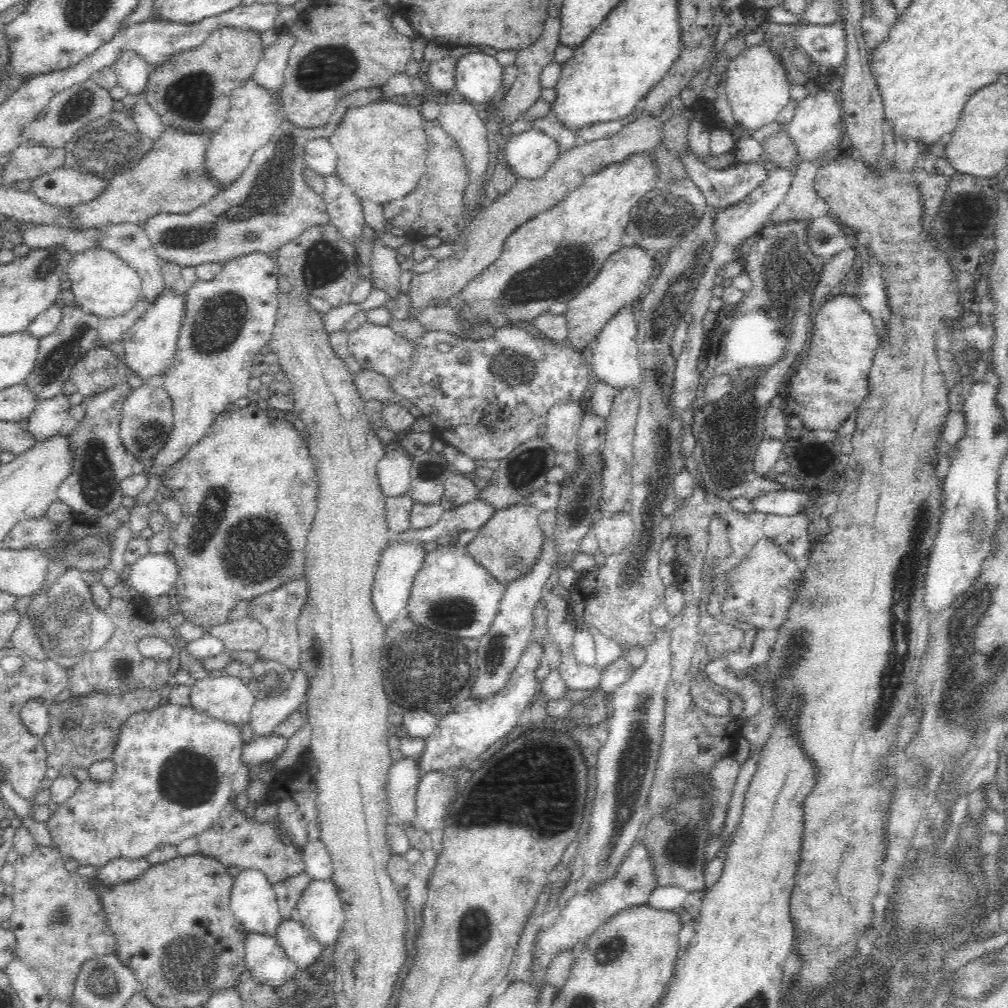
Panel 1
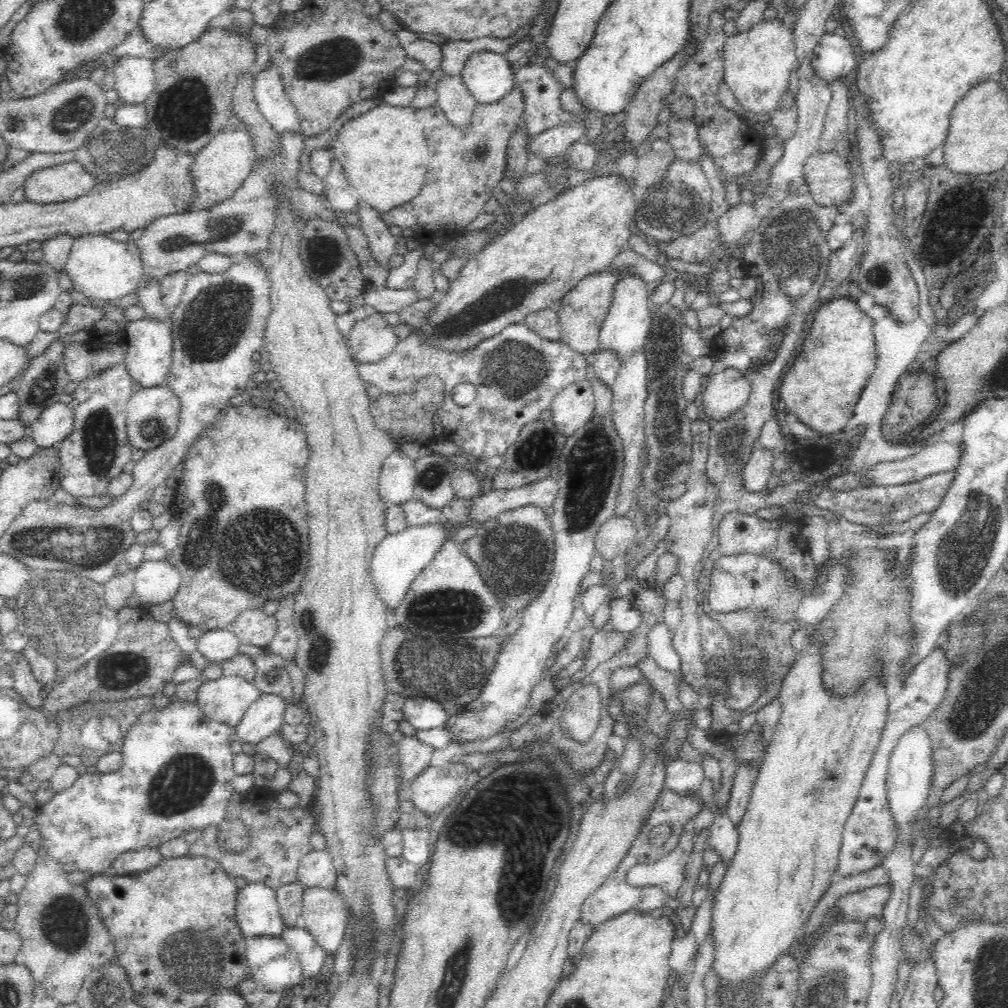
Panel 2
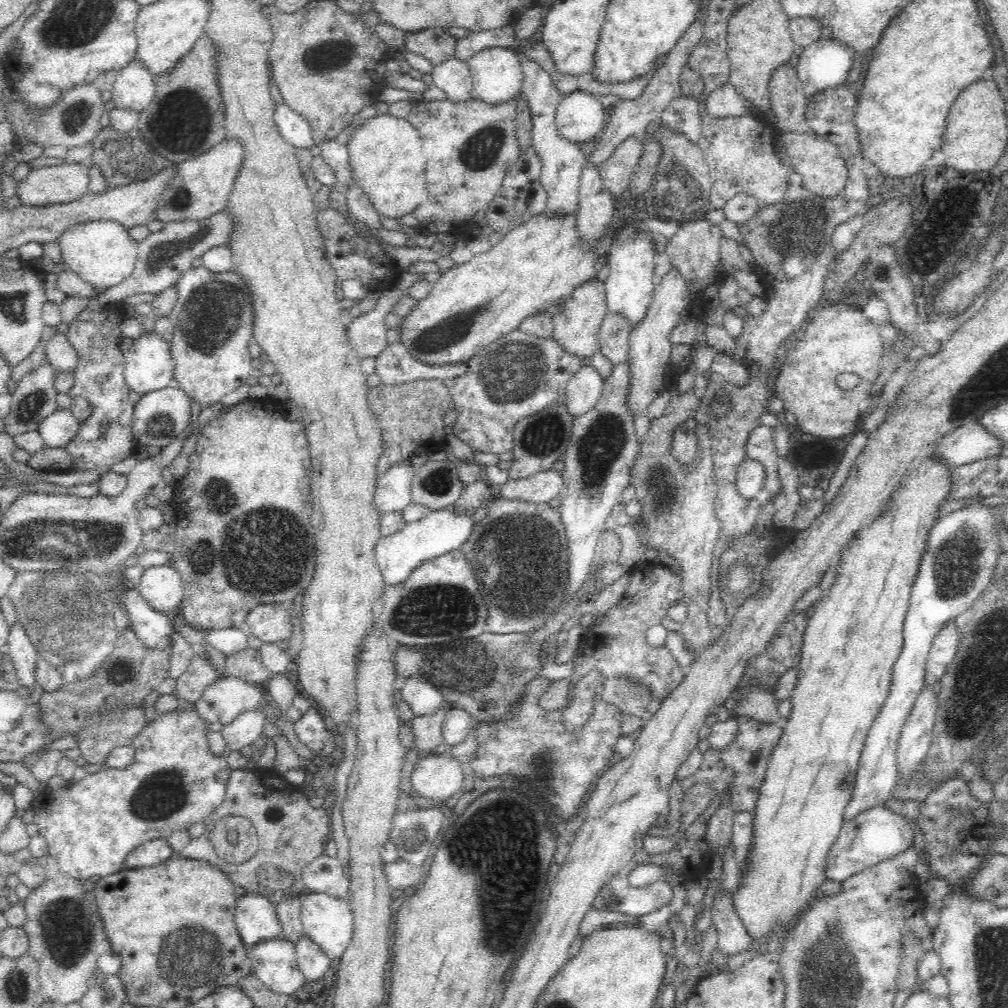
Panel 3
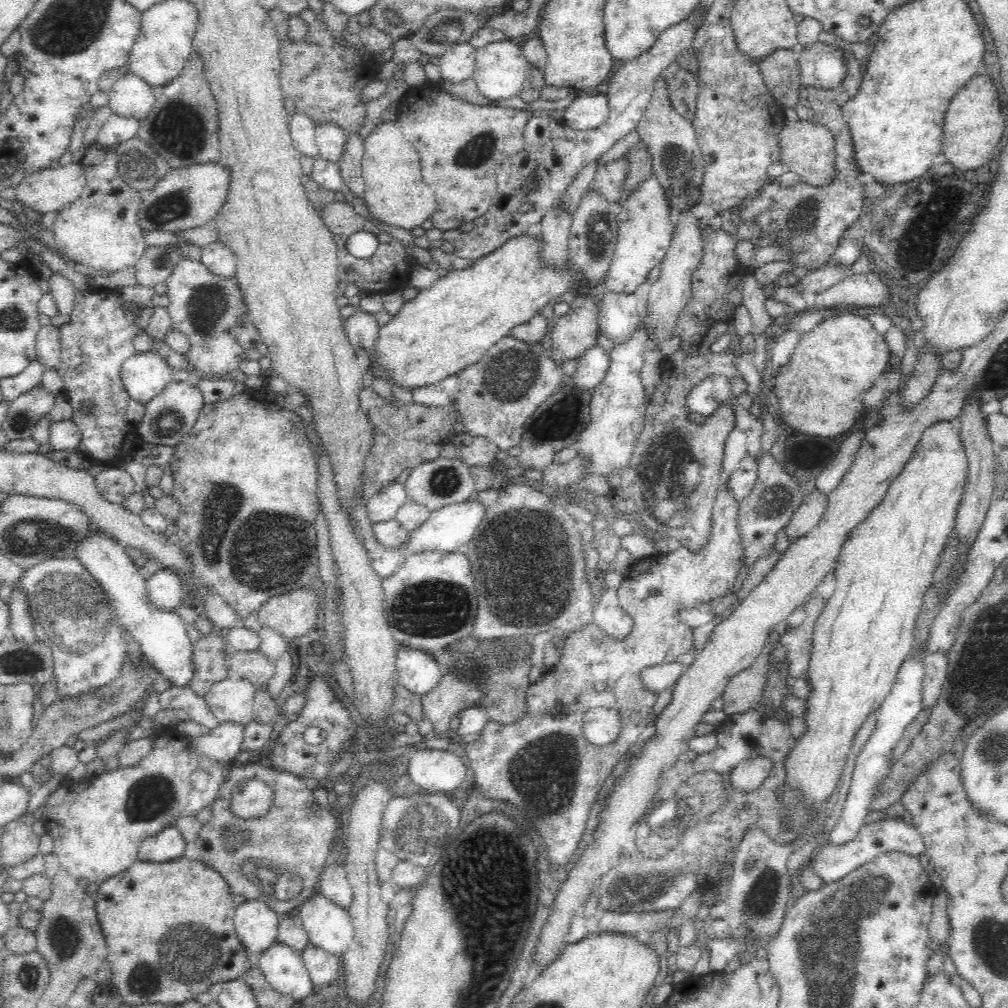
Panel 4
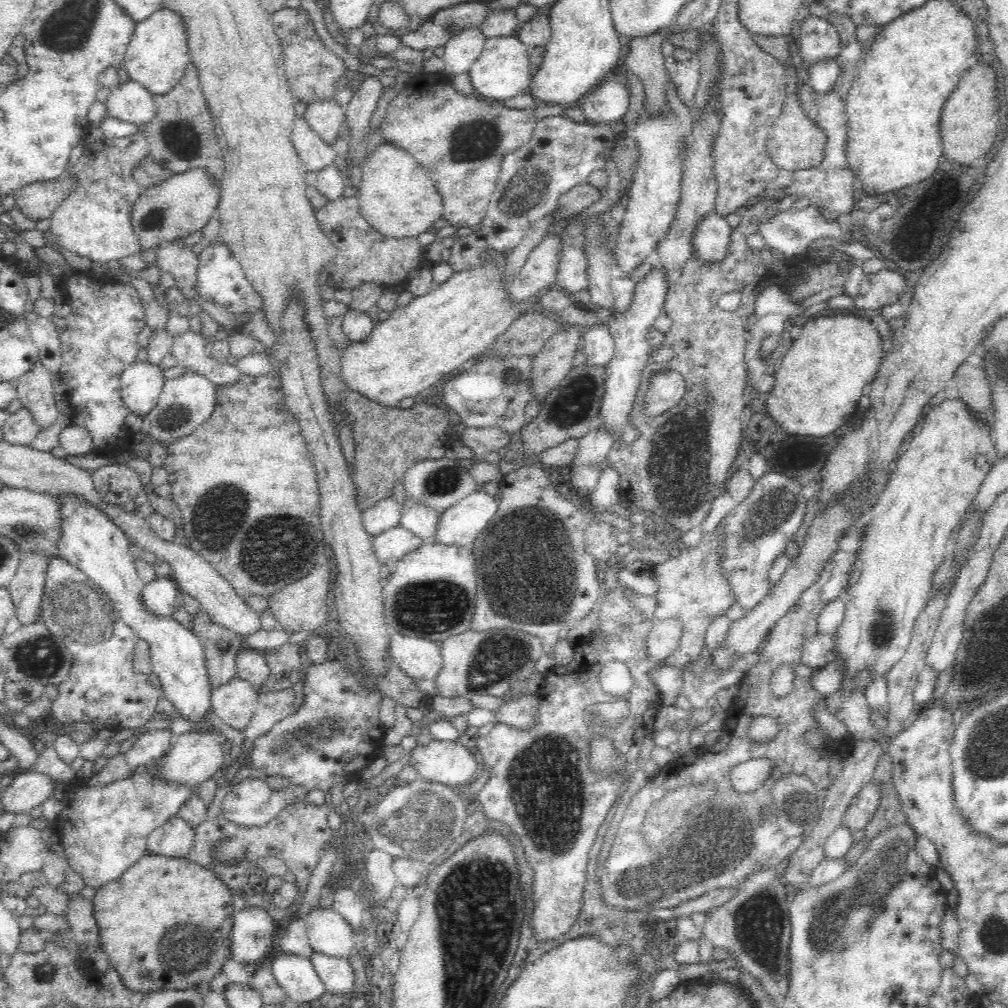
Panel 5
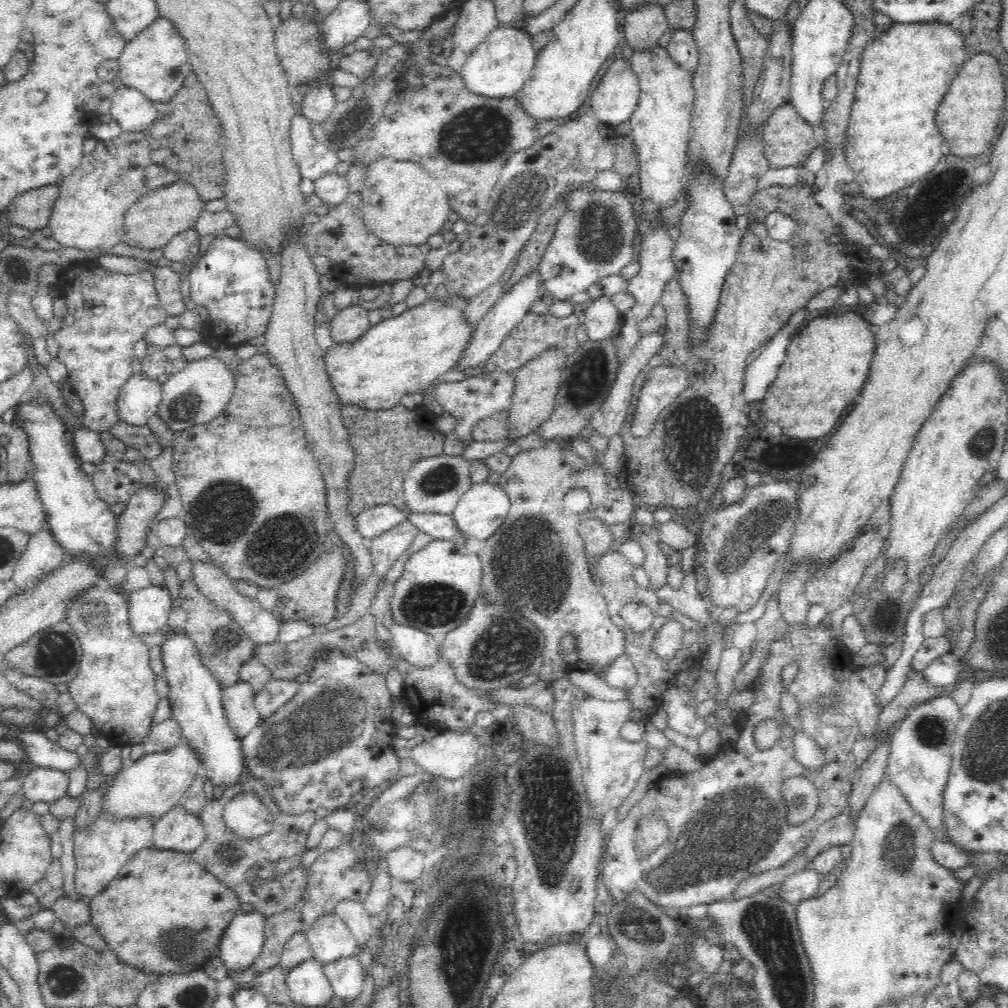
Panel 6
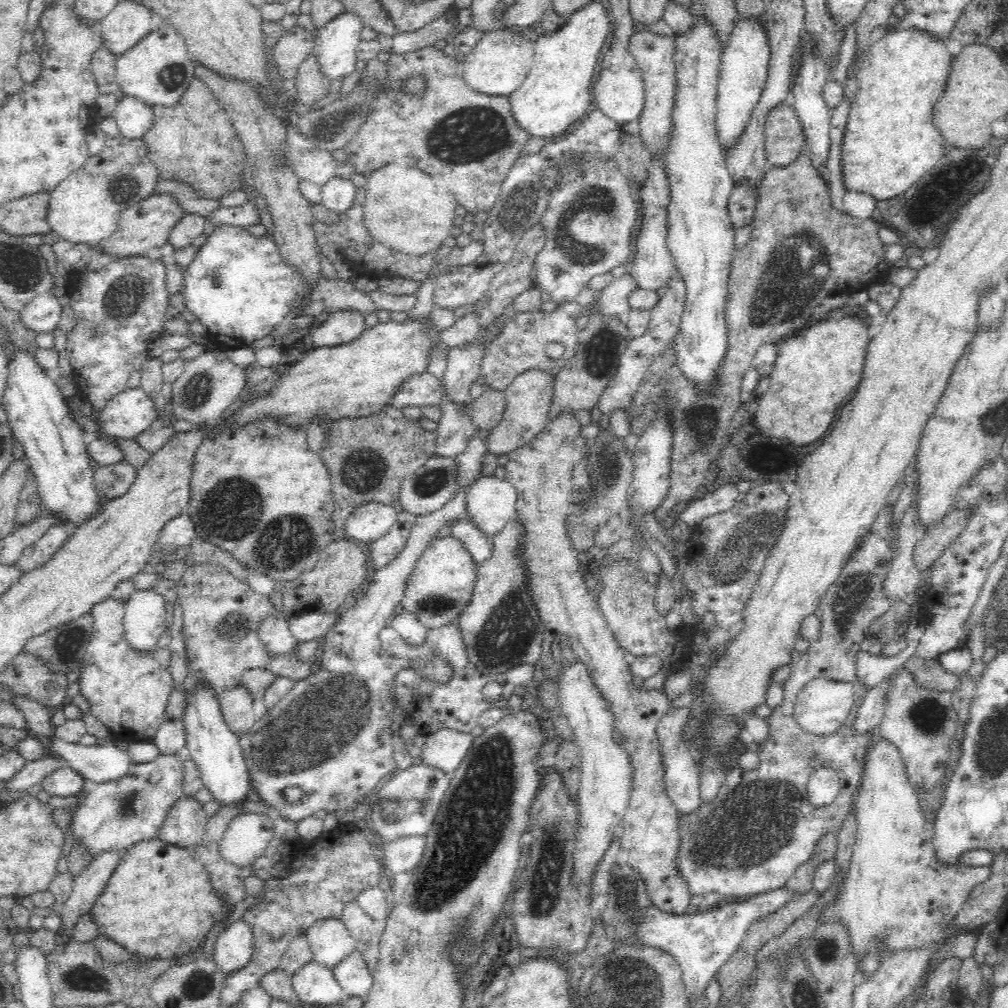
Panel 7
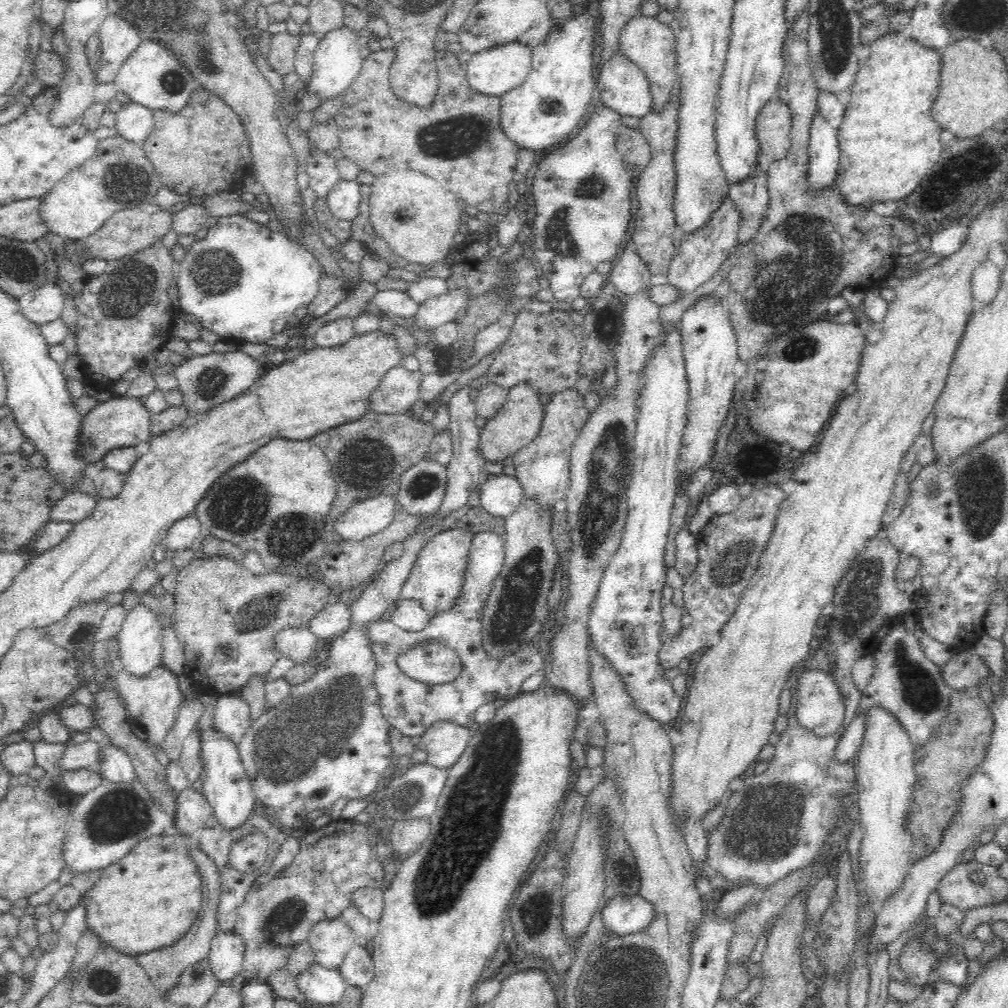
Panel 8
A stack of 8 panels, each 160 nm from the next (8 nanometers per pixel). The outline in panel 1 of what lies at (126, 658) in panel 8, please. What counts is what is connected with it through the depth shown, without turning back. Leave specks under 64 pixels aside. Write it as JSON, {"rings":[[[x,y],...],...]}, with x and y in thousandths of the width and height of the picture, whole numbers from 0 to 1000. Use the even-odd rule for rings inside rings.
{"rings":[[[169,549],[147,550],[127,562],[125,573],[131,577],[135,590],[151,596],[167,590],[174,582],[178,564]]]}

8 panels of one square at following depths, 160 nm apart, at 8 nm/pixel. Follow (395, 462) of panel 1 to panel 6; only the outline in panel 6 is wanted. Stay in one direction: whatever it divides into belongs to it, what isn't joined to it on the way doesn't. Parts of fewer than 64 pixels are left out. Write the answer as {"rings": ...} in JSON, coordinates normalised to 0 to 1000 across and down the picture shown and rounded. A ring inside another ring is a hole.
{"rings":[[[377,500],[351,512],[351,523],[359,535],[369,536],[397,520],[401,514],[400,508],[392,502]]]}

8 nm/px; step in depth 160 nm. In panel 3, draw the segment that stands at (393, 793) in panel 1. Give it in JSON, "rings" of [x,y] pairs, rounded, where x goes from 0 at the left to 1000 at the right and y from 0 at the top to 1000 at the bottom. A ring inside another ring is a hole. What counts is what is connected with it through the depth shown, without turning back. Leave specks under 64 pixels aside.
{"rings":[[[439,693],[438,698],[434,703],[426,707],[412,709],[406,716],[409,730],[411,730],[411,742],[417,748],[431,747],[435,739],[440,736],[438,718],[448,703],[448,697]]]}

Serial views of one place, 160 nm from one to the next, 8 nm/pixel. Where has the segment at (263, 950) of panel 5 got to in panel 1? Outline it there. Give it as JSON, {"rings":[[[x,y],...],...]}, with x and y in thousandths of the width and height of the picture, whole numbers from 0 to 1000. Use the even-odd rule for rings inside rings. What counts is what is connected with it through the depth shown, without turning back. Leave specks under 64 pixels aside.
{"rings":[[[249,861],[238,863],[236,869],[233,870],[228,887],[228,904],[239,920],[245,925],[273,929],[278,915],[282,912],[277,903],[275,887],[264,868],[260,867],[258,863]]]}

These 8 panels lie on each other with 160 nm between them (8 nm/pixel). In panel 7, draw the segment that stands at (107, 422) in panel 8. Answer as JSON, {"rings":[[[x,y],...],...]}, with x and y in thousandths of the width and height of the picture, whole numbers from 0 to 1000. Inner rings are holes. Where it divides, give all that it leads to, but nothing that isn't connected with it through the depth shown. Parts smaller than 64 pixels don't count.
{"rings":[[[140,384],[127,385],[110,395],[91,414],[99,425],[93,434],[106,437],[134,437],[154,416],[149,392]]]}

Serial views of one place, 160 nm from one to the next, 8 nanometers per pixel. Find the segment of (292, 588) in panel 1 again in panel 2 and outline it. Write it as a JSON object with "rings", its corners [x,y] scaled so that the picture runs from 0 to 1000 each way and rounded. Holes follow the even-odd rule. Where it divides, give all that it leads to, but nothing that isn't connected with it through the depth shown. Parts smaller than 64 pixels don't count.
{"rings":[[[292,592],[284,593],[280,598],[276,597],[276,604],[272,611],[276,616],[276,627],[265,640],[264,645],[282,653],[284,659],[293,655],[296,630],[291,617]]]}

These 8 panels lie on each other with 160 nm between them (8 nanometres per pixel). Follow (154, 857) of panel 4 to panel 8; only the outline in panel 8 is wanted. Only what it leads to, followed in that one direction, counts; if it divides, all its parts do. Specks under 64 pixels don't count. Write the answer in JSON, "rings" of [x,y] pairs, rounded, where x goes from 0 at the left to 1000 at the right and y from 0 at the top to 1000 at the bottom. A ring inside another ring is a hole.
{"rings":[[[190,780],[177,787],[176,798],[174,817],[180,821],[182,827],[195,828],[200,821],[203,821],[206,812],[211,809],[202,789]]]}

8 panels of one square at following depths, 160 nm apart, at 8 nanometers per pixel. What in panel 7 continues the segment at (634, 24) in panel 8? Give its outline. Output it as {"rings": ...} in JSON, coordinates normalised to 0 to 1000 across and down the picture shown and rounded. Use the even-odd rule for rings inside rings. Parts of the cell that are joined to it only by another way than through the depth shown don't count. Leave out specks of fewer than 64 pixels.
{"rings":[[[644,28],[629,32],[624,40],[624,52],[636,68],[640,84],[640,105],[634,118],[634,133],[642,152],[659,152],[661,138],[667,124],[667,111],[671,90],[671,65],[669,64],[669,38],[649,34]]]}

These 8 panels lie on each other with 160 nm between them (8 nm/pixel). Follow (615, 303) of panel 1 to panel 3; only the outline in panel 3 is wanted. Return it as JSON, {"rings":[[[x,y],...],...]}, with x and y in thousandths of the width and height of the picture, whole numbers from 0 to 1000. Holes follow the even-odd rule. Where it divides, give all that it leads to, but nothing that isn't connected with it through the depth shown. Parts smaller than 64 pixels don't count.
{"rings":[[[592,276],[579,280],[573,284],[567,292],[557,300],[556,311],[550,313],[549,327],[547,335],[550,336],[560,349],[580,357],[587,353],[595,345],[593,329],[595,319],[602,309],[602,298],[600,295],[600,284]]]}

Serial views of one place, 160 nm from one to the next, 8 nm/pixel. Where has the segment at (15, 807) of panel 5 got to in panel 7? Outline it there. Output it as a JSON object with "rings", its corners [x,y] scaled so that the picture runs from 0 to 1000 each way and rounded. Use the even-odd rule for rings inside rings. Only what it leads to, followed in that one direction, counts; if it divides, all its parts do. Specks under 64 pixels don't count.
{"rings":[[[65,760],[48,768],[41,776],[41,784],[50,789],[73,790],[73,788],[86,783],[88,779],[83,769],[71,763],[71,761]]]}

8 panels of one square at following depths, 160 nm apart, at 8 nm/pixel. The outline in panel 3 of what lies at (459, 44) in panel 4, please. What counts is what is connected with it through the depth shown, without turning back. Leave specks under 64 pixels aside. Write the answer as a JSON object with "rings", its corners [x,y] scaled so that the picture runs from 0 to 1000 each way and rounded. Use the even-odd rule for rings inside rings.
{"rings":[[[446,56],[429,69],[430,83],[442,92],[447,101],[460,101],[468,97],[469,78],[464,62]]]}

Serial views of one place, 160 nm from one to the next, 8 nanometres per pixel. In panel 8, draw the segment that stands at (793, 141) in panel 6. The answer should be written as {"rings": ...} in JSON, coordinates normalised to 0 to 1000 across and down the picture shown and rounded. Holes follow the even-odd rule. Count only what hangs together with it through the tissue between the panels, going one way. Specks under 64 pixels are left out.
{"rings":[[[764,99],[752,111],[749,136],[755,152],[766,159],[776,157],[785,144],[785,108],[774,99]]]}

